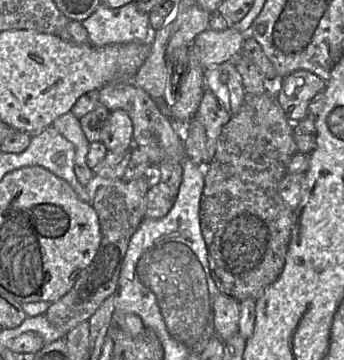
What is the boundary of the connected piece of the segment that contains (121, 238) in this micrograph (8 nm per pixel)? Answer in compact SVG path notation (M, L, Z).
M145 177L135 180L103 179L95 189L92 206L98 214L101 227L99 249L71 290L50 303L45 313L49 323L62 331L64 336L81 322L88 321L106 299L116 294L130 239L145 218L149 187L150 179Z

